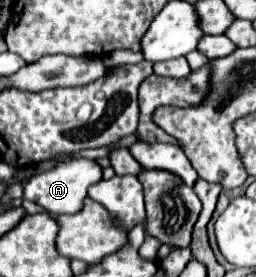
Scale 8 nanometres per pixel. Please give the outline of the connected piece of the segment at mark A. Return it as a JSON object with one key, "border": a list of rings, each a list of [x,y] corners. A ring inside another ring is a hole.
{"border":[[[86,158],[64,160],[58,162],[54,168],[32,176],[24,184],[24,198],[36,202],[38,206],[42,206],[52,214],[76,214],[78,208],[82,208],[82,200],[86,198],[88,186],[98,182],[100,178],[102,178],[102,168],[94,160],[86,160]]]}

